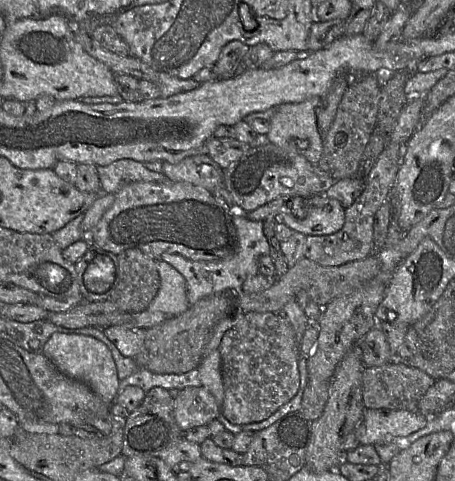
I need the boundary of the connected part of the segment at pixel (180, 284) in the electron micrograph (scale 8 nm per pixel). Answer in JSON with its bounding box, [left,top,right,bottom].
[147,259,190,317]

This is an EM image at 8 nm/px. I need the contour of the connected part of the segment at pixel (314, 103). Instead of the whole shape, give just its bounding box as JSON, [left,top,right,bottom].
[266,96,323,165]

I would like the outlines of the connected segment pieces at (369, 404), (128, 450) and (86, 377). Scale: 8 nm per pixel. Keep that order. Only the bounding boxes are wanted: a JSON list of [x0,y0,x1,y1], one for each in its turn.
[[362,361,436,411],[121,387,184,457],[43,332,119,403]]

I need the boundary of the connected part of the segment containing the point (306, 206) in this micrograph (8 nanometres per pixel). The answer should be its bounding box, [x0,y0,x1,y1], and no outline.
[274,194,345,236]

